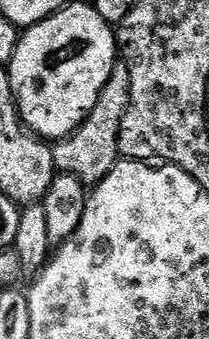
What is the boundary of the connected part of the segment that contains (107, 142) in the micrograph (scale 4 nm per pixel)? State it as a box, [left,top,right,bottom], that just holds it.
[53,61,132,185]

